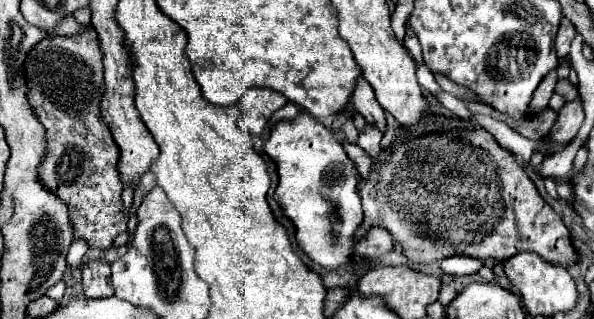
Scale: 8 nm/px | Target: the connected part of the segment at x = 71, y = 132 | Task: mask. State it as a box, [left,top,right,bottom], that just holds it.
[24,27,126,249]

